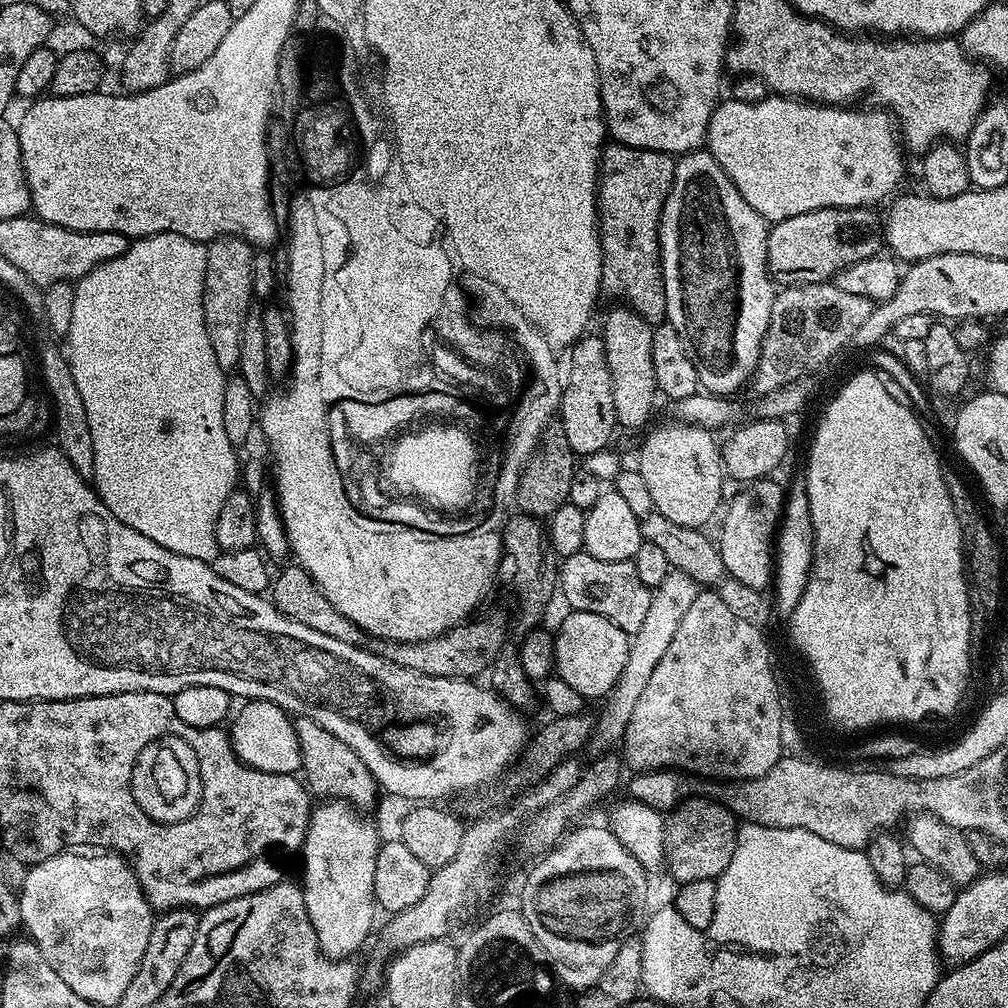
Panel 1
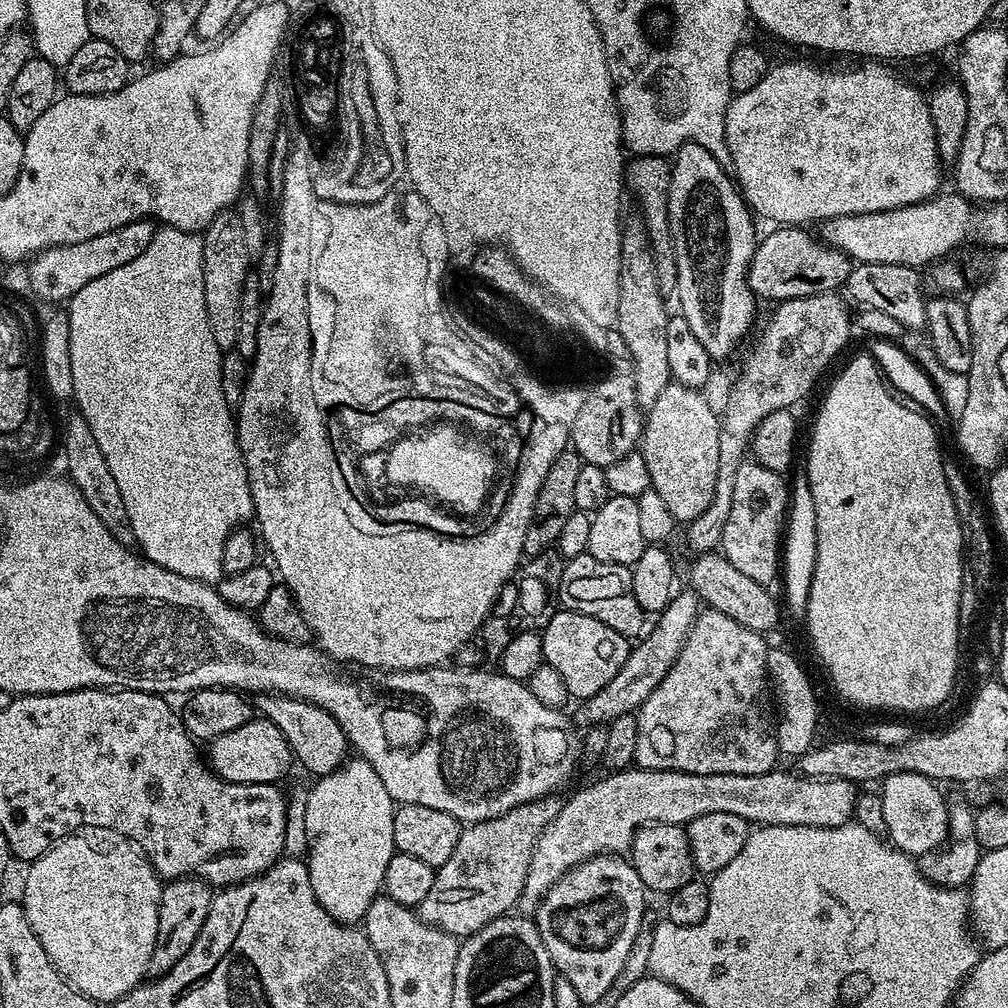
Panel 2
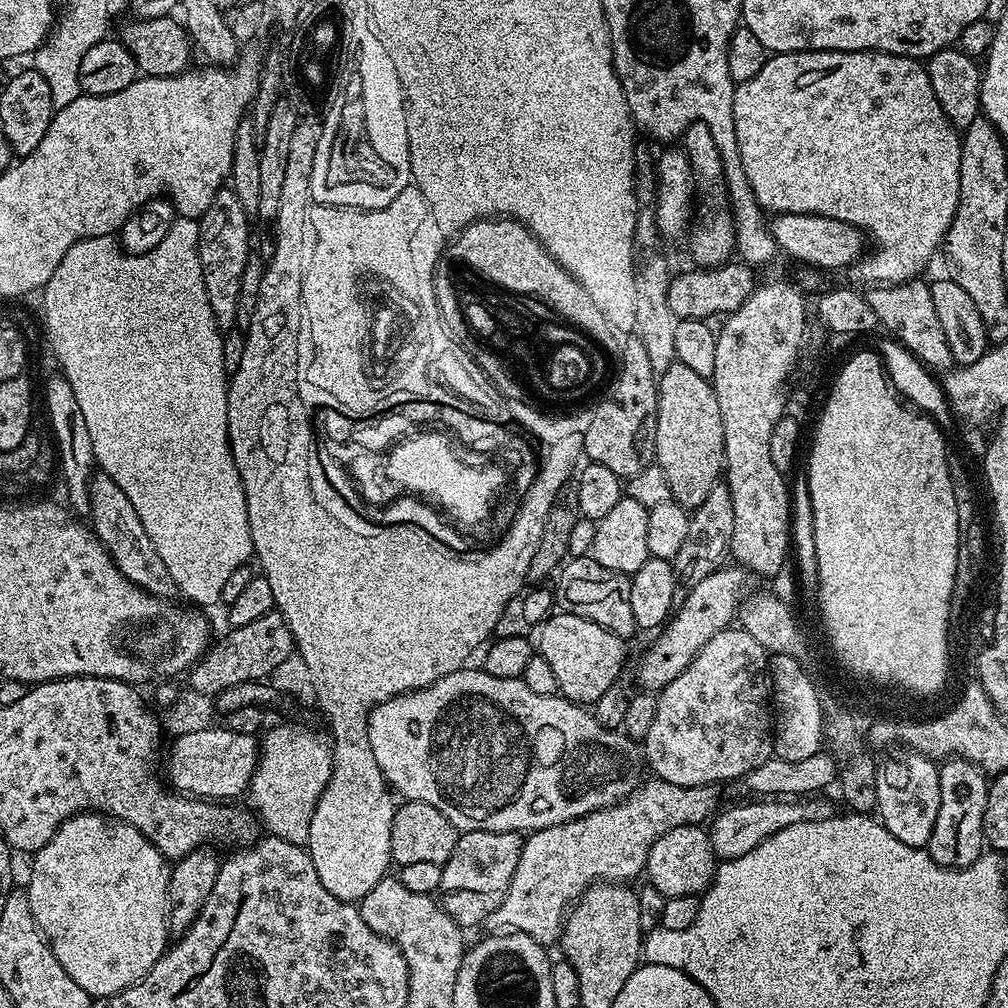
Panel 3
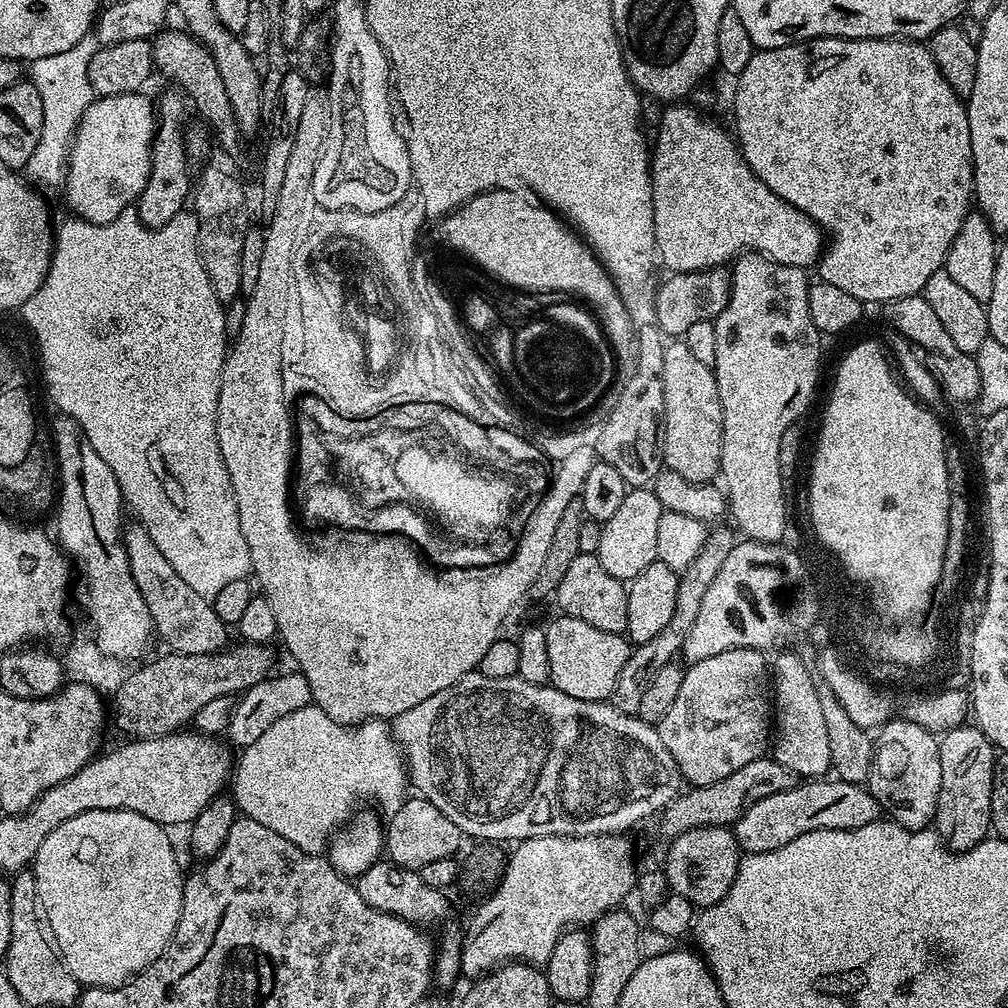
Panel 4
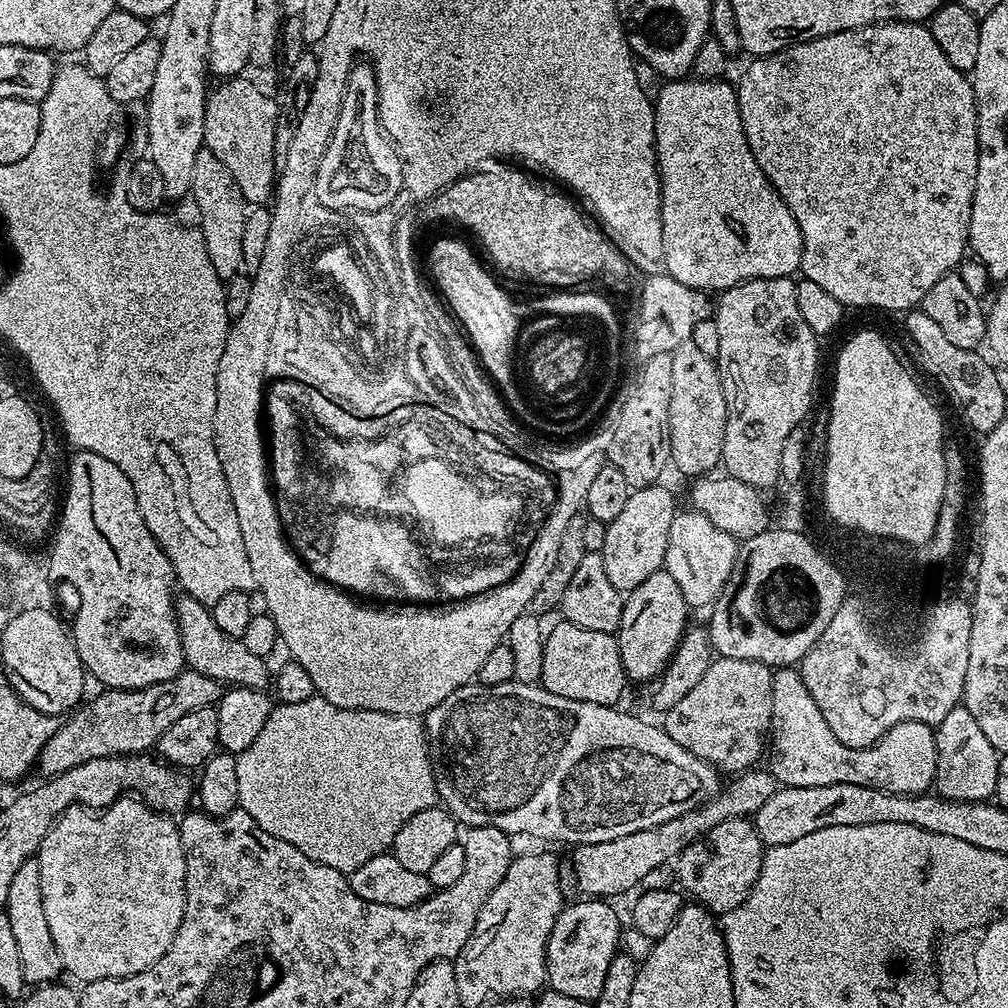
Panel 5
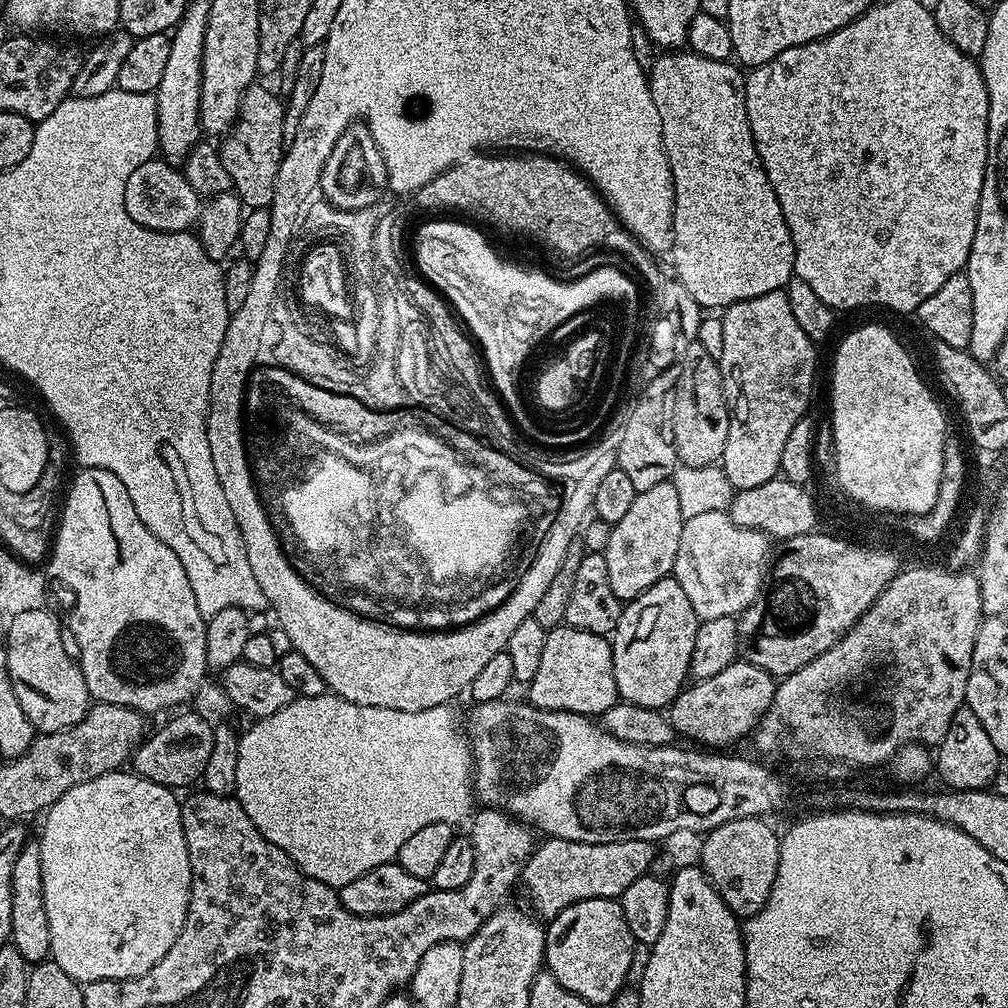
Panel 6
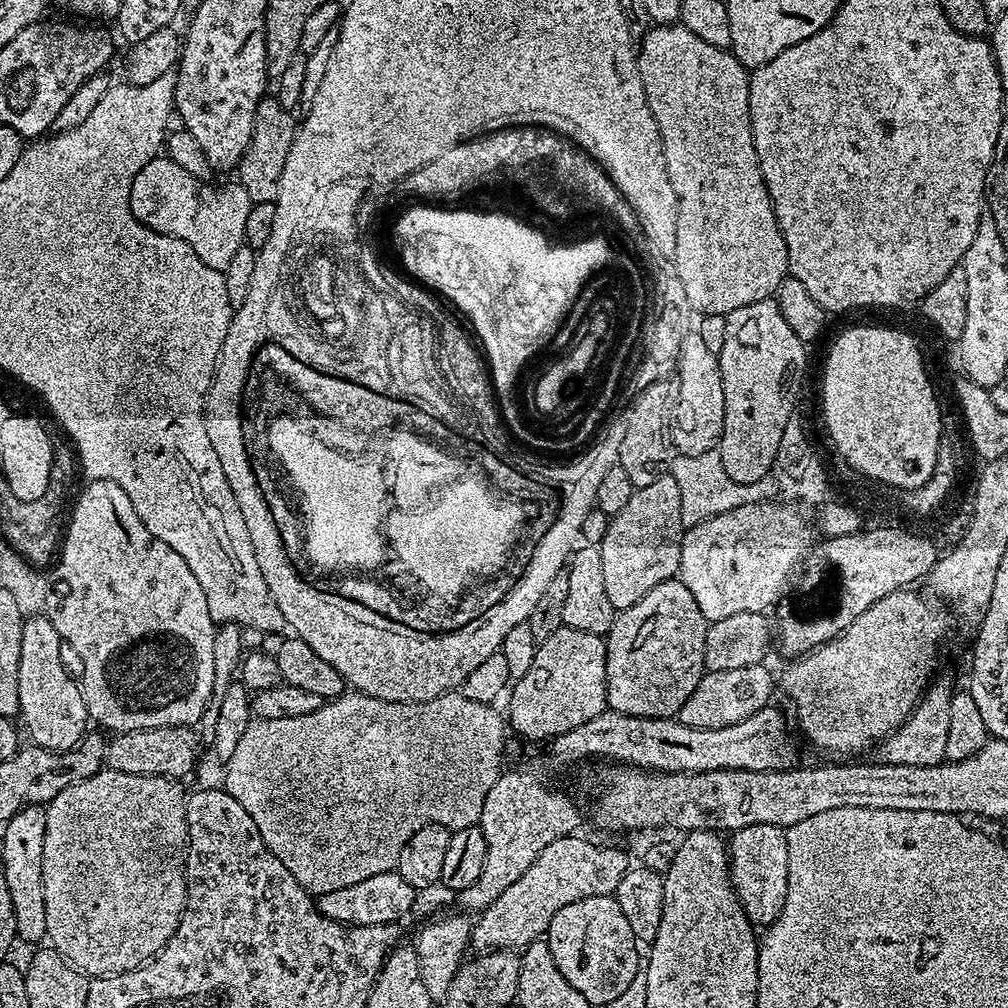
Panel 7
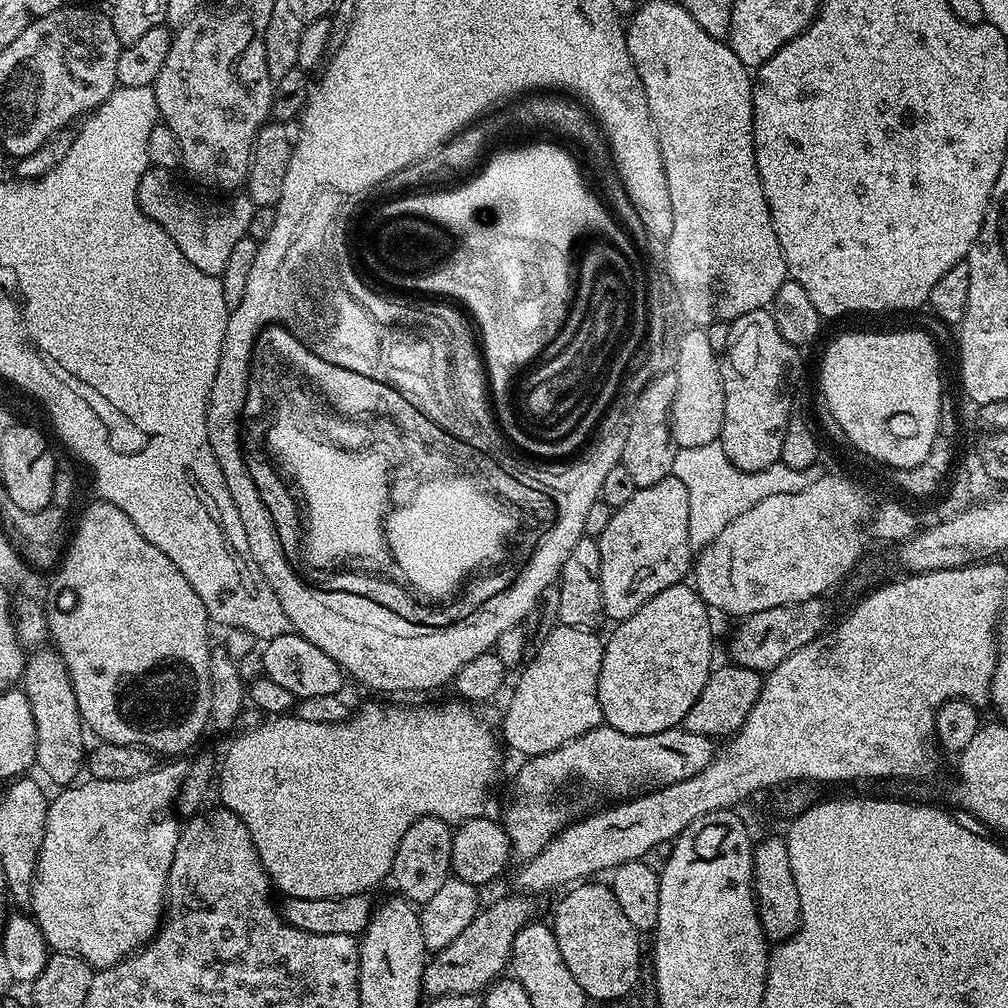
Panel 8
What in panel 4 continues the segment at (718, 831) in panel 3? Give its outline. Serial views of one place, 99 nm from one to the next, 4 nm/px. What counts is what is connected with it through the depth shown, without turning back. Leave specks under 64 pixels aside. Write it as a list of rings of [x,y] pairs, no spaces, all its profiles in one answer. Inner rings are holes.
[[[812,778],[797,783],[790,790],[770,794],[770,798],[762,798],[762,802],[754,802],[754,806],[750,806],[750,810],[746,810],[746,814],[731,825],[732,835],[736,837],[741,853],[778,850],[786,846],[786,842],[794,842],[794,838],[802,838],[802,834],[810,834],[814,830],[854,830],[881,819],[880,804],[864,784],[851,784],[837,778],[831,781],[826,779]]]

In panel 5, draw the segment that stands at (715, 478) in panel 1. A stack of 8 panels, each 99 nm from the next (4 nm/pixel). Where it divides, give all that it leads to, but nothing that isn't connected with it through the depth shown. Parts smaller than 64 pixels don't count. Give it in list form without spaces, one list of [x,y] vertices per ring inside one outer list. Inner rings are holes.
[[[691,342],[670,354],[670,450],[671,463],[684,476],[707,477],[724,455],[724,435],[728,411],[726,394],[716,361],[706,358]]]

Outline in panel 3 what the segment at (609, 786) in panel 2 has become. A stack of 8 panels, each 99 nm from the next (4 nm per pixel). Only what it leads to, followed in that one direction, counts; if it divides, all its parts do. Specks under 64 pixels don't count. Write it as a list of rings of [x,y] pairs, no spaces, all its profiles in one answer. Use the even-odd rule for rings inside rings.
[[[652,778],[649,781],[649,784],[648,781],[641,783],[632,795],[614,806],[531,833],[521,846],[517,870],[514,871],[505,900],[491,916],[490,924],[493,924],[493,929],[521,932],[545,946],[555,945],[564,931],[564,922],[570,909],[587,888],[601,882],[632,882],[628,880],[634,879],[639,872],[641,875],[647,869],[650,846],[654,846],[654,842],[662,838],[662,834],[683,824],[703,825],[711,821],[714,813],[721,807],[721,789],[715,784],[674,786],[674,782],[665,780]]]

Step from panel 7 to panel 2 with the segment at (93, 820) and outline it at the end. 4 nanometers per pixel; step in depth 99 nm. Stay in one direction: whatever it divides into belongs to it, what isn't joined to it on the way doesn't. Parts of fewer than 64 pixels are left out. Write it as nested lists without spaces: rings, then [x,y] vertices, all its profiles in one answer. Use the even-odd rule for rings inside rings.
[[[80,828],[63,836],[50,850],[27,865],[24,913],[42,942],[42,950],[64,979],[97,1005],[111,1006],[148,976],[150,953],[158,938],[162,877],[132,841],[109,828]]]

